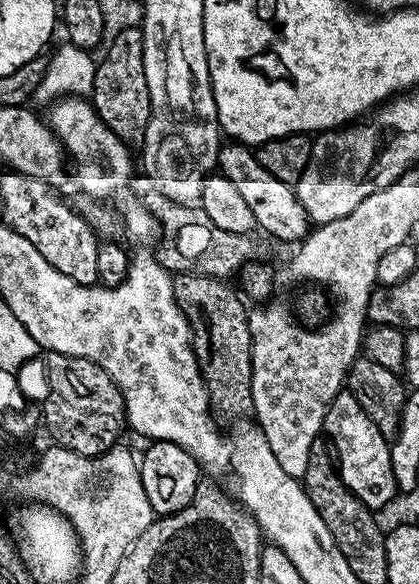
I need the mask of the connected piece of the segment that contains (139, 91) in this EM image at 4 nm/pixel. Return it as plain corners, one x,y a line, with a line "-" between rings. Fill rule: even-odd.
137,25
122,30
114,39
109,39
103,56
94,68
94,88
88,98
98,113
99,120
113,132
121,142
140,144
146,135
150,119
150,97
148,80
144,80
144,52
142,31

